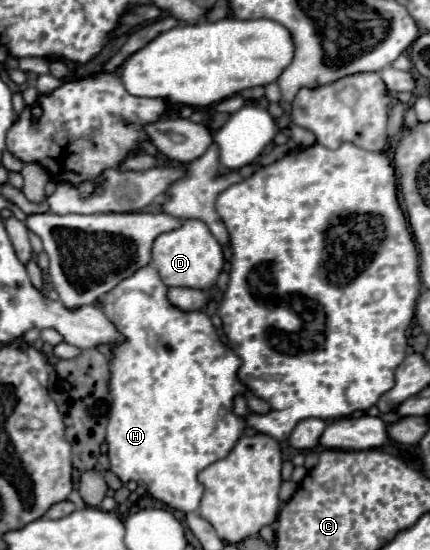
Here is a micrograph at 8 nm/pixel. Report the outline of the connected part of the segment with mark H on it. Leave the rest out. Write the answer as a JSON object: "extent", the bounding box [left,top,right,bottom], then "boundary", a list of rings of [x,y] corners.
{"extent":[102,266,270,512],"boundary":[[[146,266],[146,268],[140,268],[134,276],[126,278],[122,284],[118,284],[118,288],[110,290],[106,296],[102,296],[102,308],[106,312],[106,316],[112,320],[112,324],[126,336],[124,344],[120,346],[112,346],[114,350],[114,356],[110,360],[110,372],[112,372],[112,378],[110,378],[110,394],[112,394],[112,412],[110,412],[110,422],[108,422],[108,430],[106,430],[106,442],[108,442],[108,458],[110,458],[110,464],[112,464],[112,472],[126,484],[128,480],[136,480],[136,482],[142,482],[148,486],[148,492],[152,498],[168,504],[170,508],[174,510],[180,510],[180,512],[196,512],[198,510],[198,504],[200,504],[200,498],[204,494],[204,486],[198,482],[198,472],[204,470],[206,466],[210,466],[212,462],[224,458],[230,448],[238,442],[238,438],[242,436],[244,428],[246,428],[246,422],[238,416],[234,416],[232,412],[232,406],[234,406],[234,398],[236,394],[246,394],[248,398],[248,408],[252,412],[258,412],[258,414],[266,414],[270,410],[270,406],[262,400],[258,400],[256,396],[252,396],[246,386],[238,380],[238,366],[240,366],[240,358],[228,348],[224,346],[220,340],[218,340],[218,334],[216,334],[216,328],[212,326],[208,314],[204,312],[182,312],[178,308],[174,308],[168,300],[166,300],[166,292],[168,292],[168,286],[160,280],[158,272],[152,268],[152,266]]]}

